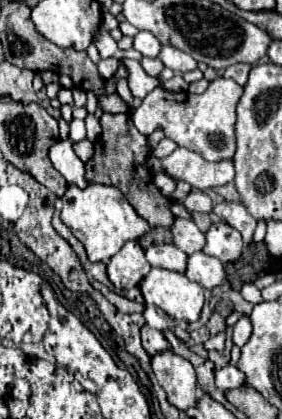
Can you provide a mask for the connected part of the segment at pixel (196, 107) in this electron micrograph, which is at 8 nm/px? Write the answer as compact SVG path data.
M215 78L203 94L189 94L189 92L175 94L175 92L165 90L163 86L157 86L143 98L141 106L131 112L131 120L137 126L137 130L145 136L149 136L155 130L163 130L167 138L177 142L177 146L199 152L209 162L219 162L219 160L231 158L237 148L235 146L235 106L237 106L241 94L243 94L243 88L235 80L227 80L227 78Z

